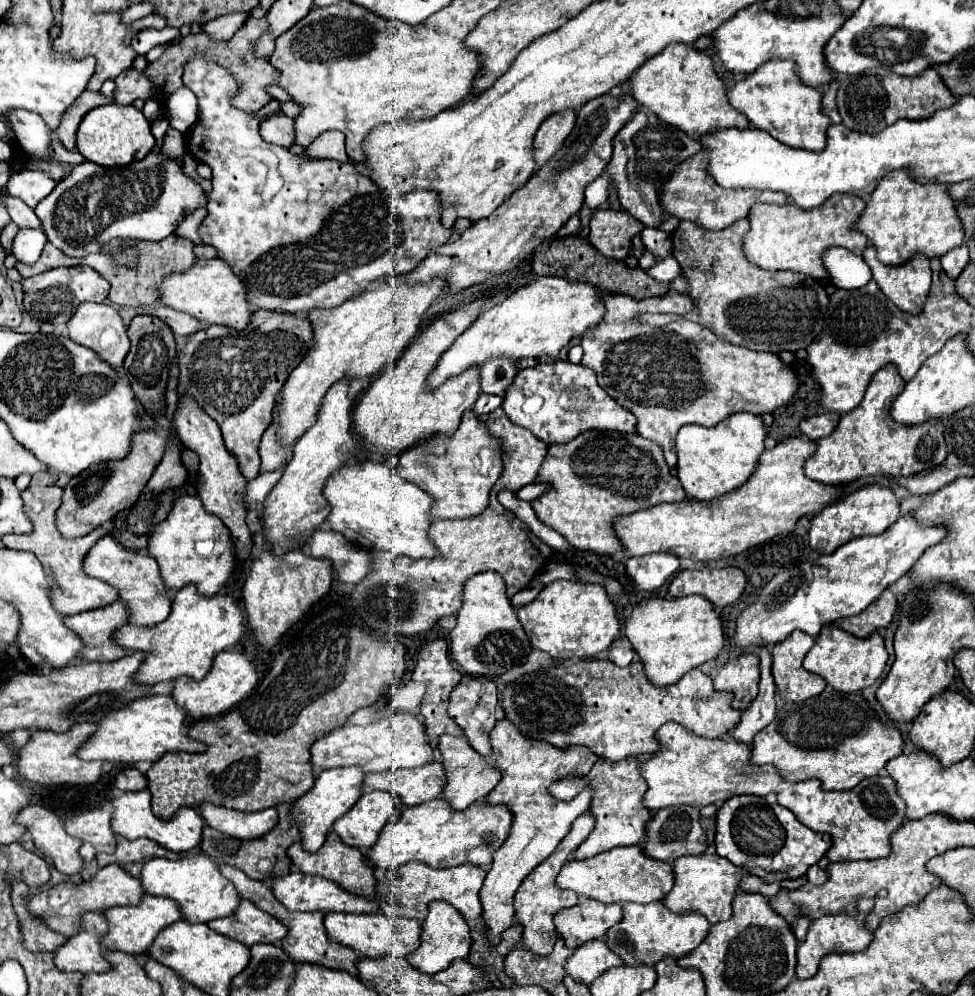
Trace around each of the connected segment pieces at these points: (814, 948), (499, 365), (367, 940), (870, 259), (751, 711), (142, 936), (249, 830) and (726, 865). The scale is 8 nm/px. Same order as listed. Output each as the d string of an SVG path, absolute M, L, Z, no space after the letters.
M829 914L829 916L821 916L817 920L811 922L809 932L805 942L799 942L797 946L797 978L805 980L817 974L819 968L819 960L831 952L863 952L867 950L867 946L873 940L873 934L865 930L863 924L865 916L847 916L847 914Z
M491 358L481 368L481 390L487 394L505 396L517 376L517 370L517 362L509 362L509 358Z
M383 912L377 914L327 914L325 928L329 938L339 944L345 944L367 958L381 958L381 956L399 956L405 958L419 946L421 924L411 918L391 918Z
M867 246L863 250L863 260L867 262L867 266L871 268L873 272L873 280L879 284L881 292L903 312L909 312L909 314L919 314L923 304L925 304L925 298L927 298L927 292L929 292L929 286L931 286L931 268L929 268L929 260L925 258L925 254L913 254L905 264L901 266L887 266L883 264L879 258L877 258L877 252L875 252L875 246Z
M759 650L757 654L761 658L759 694L751 702L751 706L743 712L741 722L731 732L731 738L745 744L751 744L755 734L775 718L775 680L771 676L771 666L773 666L771 650Z
M145 894L139 906L115 906L115 908L105 910L103 914L109 920L109 932L101 940L103 946L107 950L121 950L121 952L135 954L135 956L149 950L157 932L161 932L165 926L183 918L183 912L179 910L179 904L175 900L161 898L161 896L151 896L151 894Z
M201 804L199 812L203 814L205 822L223 832L229 834L237 840L255 840L265 836L269 830L273 830L279 822L277 810L267 808L261 812L239 812L239 810L229 810L223 806L213 806L213 804Z
M699 854L699 856L685 856L685 858L677 858L677 862L673 862L673 872L675 872L675 886L673 890L663 898L665 906L671 912L677 914L685 914L685 912L701 912L707 916L707 920L711 924L721 922L721 920L729 920L733 910L731 910L731 902L737 894L739 882L745 878L745 870L741 870L739 866L733 866L729 860L717 856L717 854Z

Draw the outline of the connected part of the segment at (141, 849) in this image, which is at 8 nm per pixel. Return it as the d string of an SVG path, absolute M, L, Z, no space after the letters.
M117 836L117 850L113 854L97 854L99 868L103 868L107 864L119 864L125 872L129 872L131 876L137 876L137 878L139 878L145 862L149 862L151 858L175 860L177 854L171 850L165 850L163 846L159 846L153 840L145 840L145 838L127 840L123 836Z

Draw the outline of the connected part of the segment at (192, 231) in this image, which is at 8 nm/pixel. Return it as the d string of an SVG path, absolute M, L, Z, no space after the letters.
M203 206L203 208L197 208L197 210L193 210L193 212L189 212L189 214L183 218L183 222L177 226L175 234L185 236L185 238L191 240L193 244L203 244L203 242L201 242L201 236L199 236L199 226L201 226L201 222L205 220L205 214L207 214L207 208L205 208L205 206Z

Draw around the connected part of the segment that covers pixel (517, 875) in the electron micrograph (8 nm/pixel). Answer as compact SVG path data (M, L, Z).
M501 718L491 730L491 748L493 762L499 770L503 770L503 778L489 792L489 804L507 804L513 812L513 824L507 842L493 854L493 864L485 876L483 888L479 892L483 904L483 922L489 930L489 940L497 942L499 934L513 924L513 896L523 882L523 878L553 850L559 842L569 834L571 824L577 816L589 810L589 798L593 798L593 790L589 786L577 794L577 798L569 802L561 802L549 796L549 784L559 780L565 774L587 774L591 766L597 762L597 756L587 746L569 746L567 750L557 750L557 746L549 746L547 742L529 738L509 722L509 718Z

